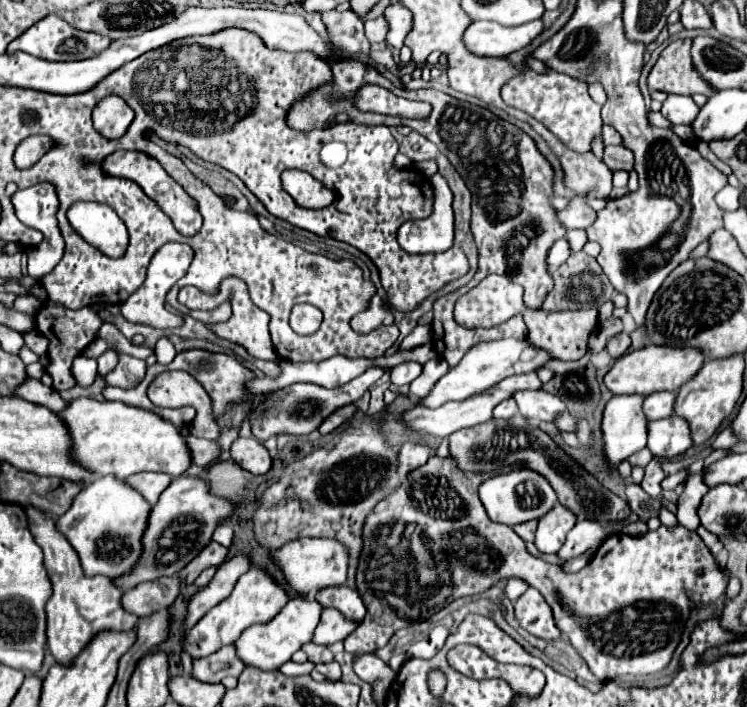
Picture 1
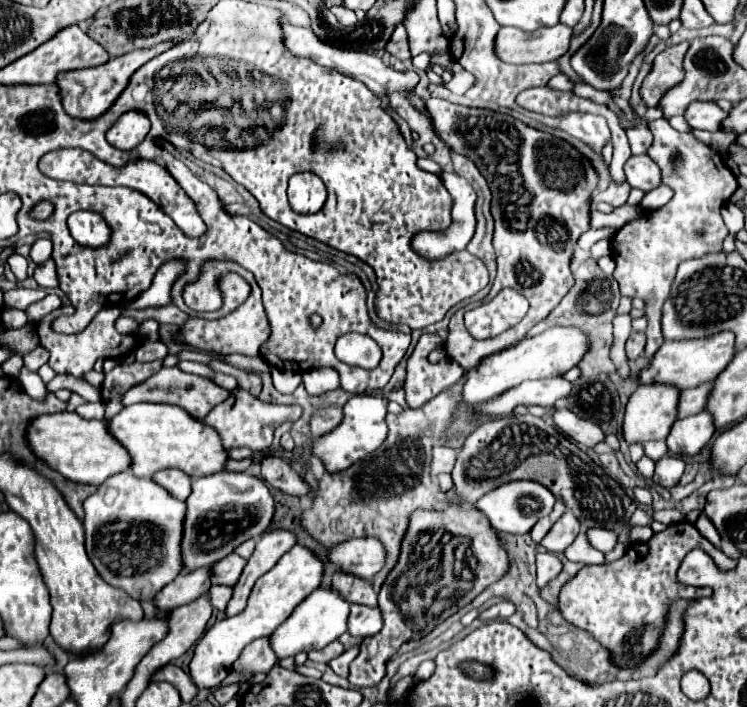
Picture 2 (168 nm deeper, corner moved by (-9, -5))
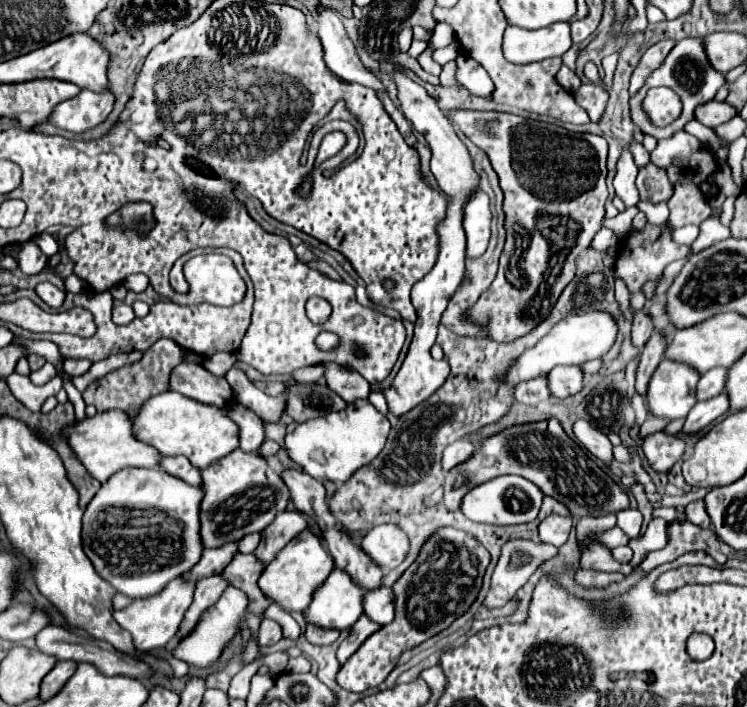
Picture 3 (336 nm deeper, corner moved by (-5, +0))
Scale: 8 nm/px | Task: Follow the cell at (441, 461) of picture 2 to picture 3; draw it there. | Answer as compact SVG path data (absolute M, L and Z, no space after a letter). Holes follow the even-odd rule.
M459 439L451 443L443 453L443 471L451 471L451 467L457 467L459 463L465 463L475 453L475 445L471 441Z

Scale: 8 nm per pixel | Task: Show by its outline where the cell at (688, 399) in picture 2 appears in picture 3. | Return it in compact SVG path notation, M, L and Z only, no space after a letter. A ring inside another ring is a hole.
M717 367L717 369L711 369L711 371L703 373L701 383L697 387L697 399L707 401L707 399L723 393L725 381L727 381L727 369L725 367Z

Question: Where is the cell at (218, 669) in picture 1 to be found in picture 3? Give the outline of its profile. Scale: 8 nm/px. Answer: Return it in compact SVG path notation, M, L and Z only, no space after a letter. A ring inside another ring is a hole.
M271 619L261 621L261 627L259 627L261 645L275 645L281 637L283 637L283 631L277 621L271 621Z

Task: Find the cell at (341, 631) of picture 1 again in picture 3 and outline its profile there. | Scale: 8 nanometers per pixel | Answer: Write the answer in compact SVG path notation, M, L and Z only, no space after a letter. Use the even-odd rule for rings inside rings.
M377 587L365 595L365 615L369 619L387 625L395 619L395 593L391 587Z

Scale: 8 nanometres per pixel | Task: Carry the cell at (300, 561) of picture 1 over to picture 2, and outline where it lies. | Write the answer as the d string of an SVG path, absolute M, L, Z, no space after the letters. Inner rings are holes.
M353 538L331 546L327 560L339 572L371 580L385 562L385 548L377 538Z

